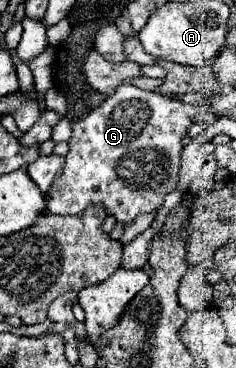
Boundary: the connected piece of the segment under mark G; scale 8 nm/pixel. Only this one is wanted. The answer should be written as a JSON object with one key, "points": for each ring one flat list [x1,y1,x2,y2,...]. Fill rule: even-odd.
{"points":[[121,84,113,96,109,96,91,114,73,122,73,136,69,140,69,154,65,166,55,178,51,190,45,194,47,210,57,216,81,216,89,206,101,206,107,216,113,216,117,224,129,226,139,214,153,212,163,206,169,192,177,188,183,138,195,116,195,106,181,100,141,90,133,84]]}

